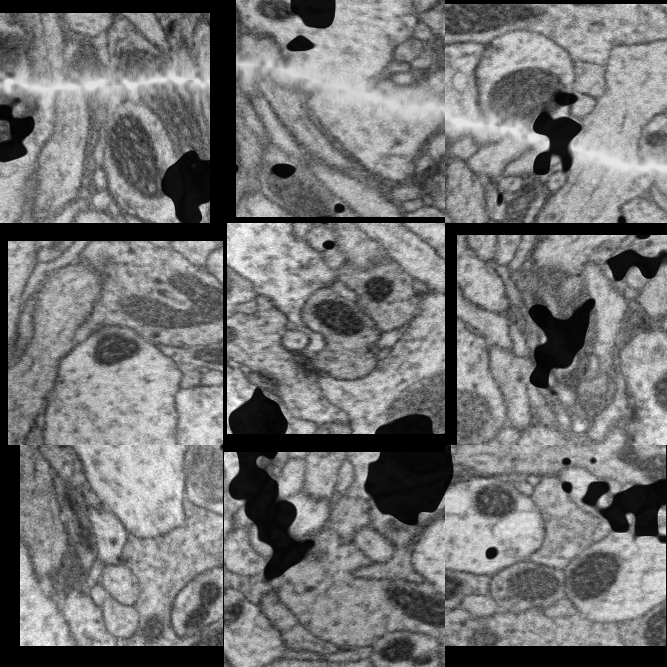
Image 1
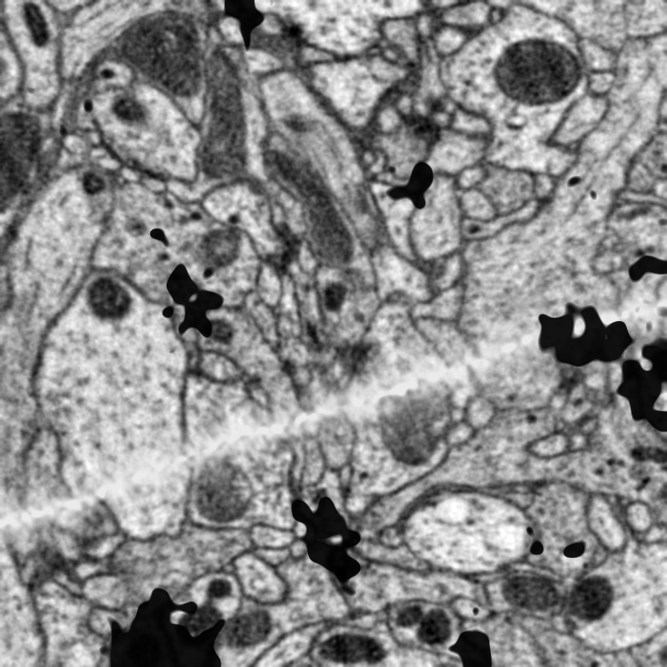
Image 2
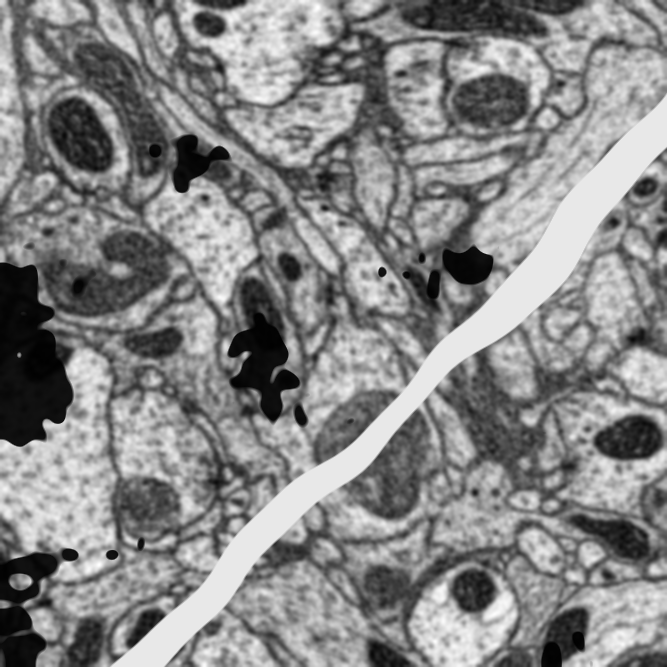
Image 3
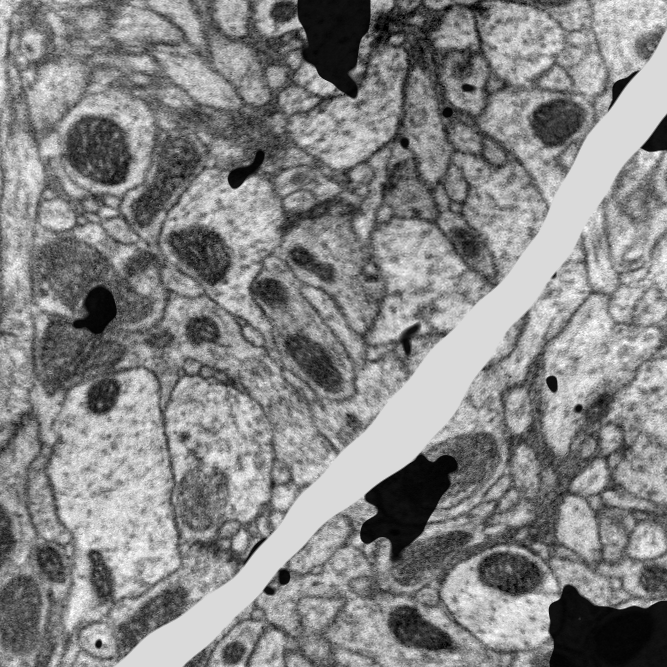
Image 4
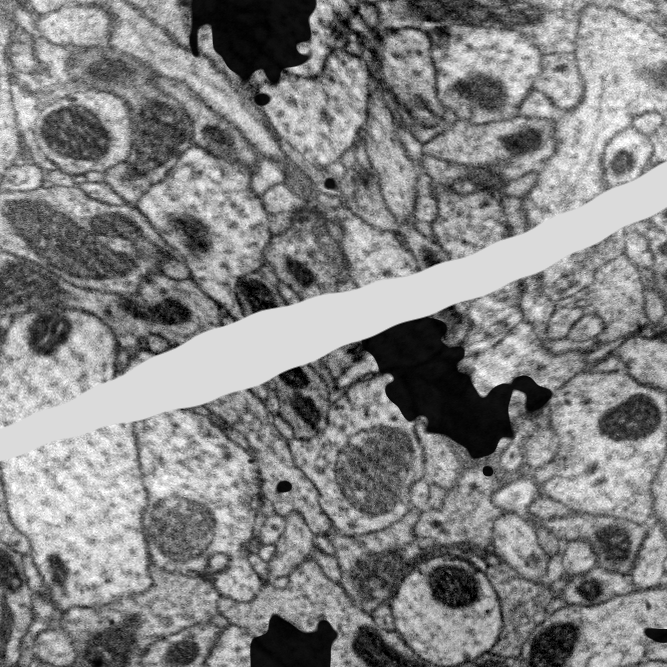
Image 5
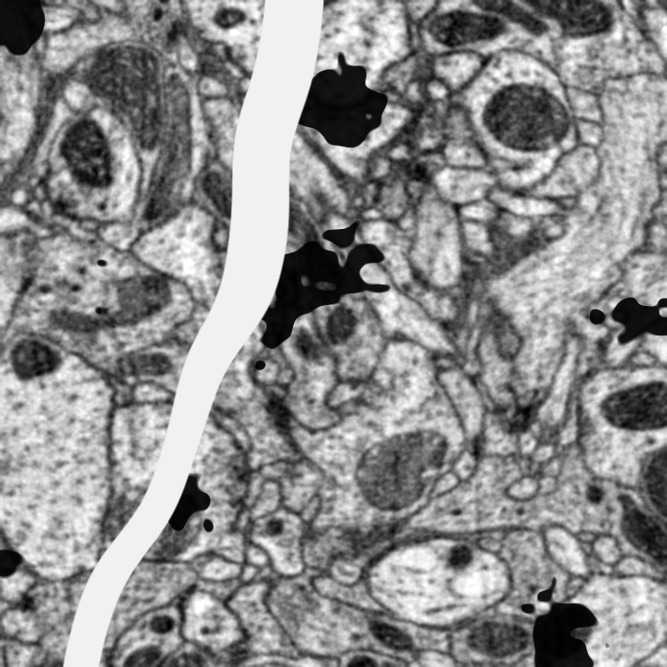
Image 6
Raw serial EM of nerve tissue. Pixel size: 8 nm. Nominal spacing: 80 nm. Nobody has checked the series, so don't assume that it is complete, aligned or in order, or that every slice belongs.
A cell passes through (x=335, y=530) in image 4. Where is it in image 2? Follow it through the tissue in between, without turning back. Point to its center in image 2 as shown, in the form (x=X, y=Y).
(x=336, y=444)

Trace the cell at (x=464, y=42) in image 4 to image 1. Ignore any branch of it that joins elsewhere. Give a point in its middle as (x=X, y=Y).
(x=454, y=66)

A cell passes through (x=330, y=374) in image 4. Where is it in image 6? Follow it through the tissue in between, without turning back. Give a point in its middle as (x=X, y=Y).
(x=302, y=346)

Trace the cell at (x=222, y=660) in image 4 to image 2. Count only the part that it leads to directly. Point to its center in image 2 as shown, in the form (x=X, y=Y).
(x=195, y=619)

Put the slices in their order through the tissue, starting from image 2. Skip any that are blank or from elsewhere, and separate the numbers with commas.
2, 6, 1, 3, 5, 4

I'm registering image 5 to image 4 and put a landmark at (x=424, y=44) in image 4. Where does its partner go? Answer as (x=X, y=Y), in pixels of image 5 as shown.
(x=382, y=59)

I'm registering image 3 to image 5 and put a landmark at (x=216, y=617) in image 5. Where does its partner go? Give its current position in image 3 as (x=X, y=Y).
(x=182, y=586)

